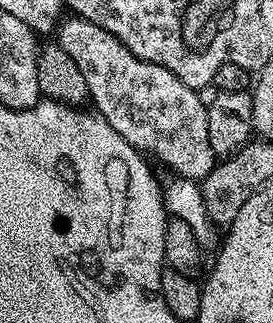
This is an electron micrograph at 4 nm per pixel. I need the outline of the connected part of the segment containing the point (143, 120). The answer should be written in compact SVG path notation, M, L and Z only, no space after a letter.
M79 17L68 18L59 24L58 46L70 56L74 65L78 65L78 69L82 69L91 106L137 151L161 159L173 171L173 176L203 181L216 166L218 157L210 145L208 109L205 100L200 100L201 92L178 81L178 77L170 73L170 69L157 63L142 61L106 29Z

